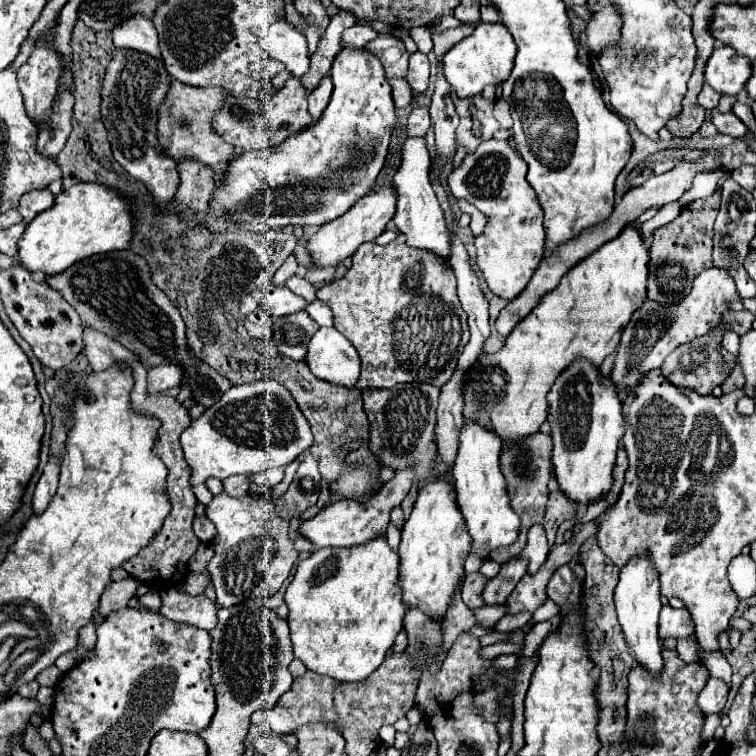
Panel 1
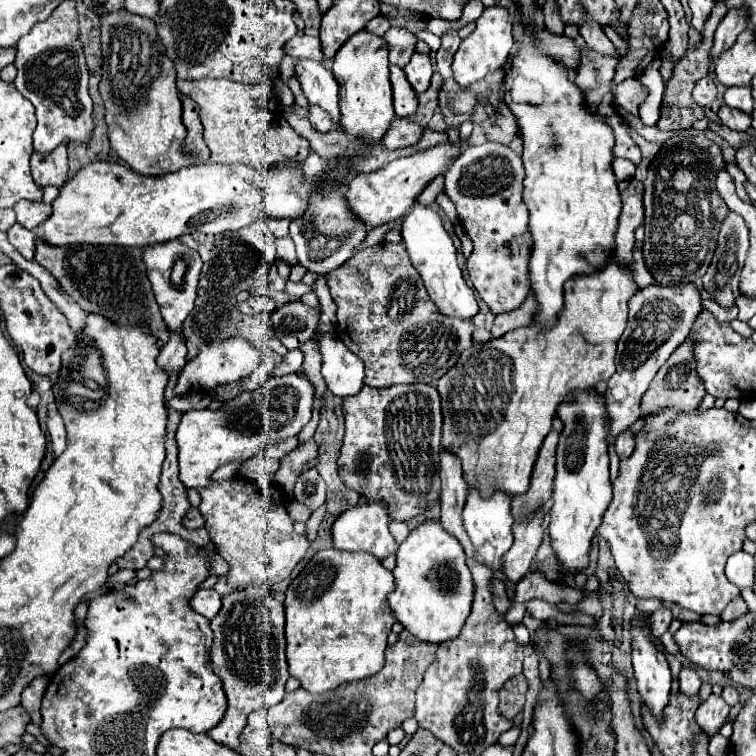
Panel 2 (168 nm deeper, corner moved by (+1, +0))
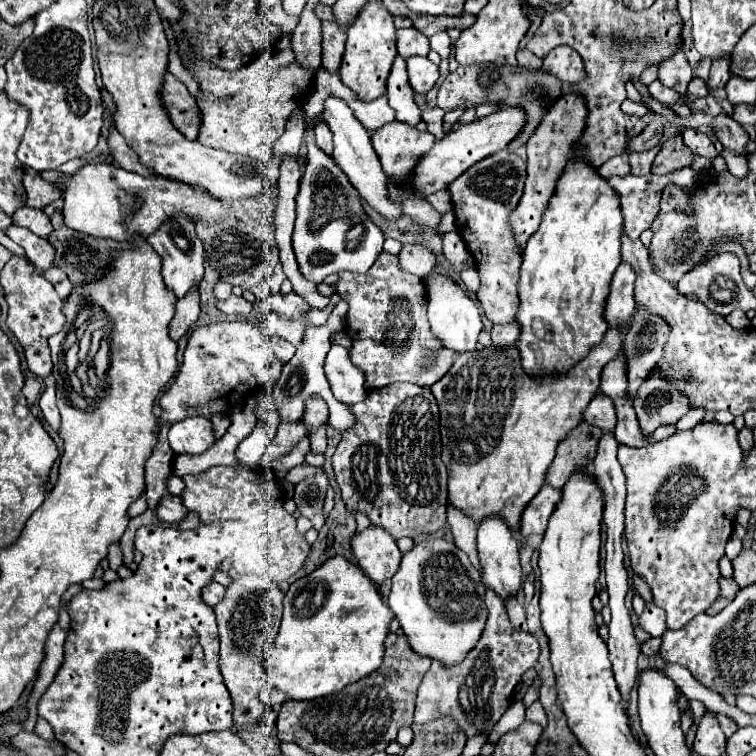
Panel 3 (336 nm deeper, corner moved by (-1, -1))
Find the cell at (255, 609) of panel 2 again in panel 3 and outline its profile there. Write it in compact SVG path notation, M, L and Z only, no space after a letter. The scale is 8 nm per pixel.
M247 574L233 580L225 592L225 598L215 606L221 642L219 668L233 700L233 720L237 724L255 724L265 710L265 704L259 700L259 690L267 686L263 646L275 638L281 624L281 600L283 592L279 590L277 582Z

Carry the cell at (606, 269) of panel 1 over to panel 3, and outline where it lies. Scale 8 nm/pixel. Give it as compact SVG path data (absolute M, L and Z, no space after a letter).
M609 328L603 342L575 364L565 376L549 376L535 380L521 368L517 348L477 348L475 352L457 354L451 370L431 386L441 414L441 460L449 474L449 504L479 524L487 516L501 516L511 530L519 530L519 520L525 506L545 484L545 474L555 458L559 440L583 422L583 410L599 390L601 370L607 360L619 352L623 334L619 328Z

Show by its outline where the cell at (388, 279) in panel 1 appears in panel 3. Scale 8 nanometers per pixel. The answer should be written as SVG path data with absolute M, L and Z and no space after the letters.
M381 252L365 274L341 272L337 294L349 304L345 334L353 338L351 362L365 372L369 390L391 382L411 382L429 388L447 374L457 354L447 352L431 336L423 304L423 280L401 272L397 256Z

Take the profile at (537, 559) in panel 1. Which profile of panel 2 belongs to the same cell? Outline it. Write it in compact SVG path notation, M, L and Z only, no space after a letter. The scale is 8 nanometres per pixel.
M539 569L533 573L527 573L515 587L515 595L511 599L511 605L525 603L529 599L543 599L547 603L553 603L557 607L573 607L579 599L583 597L581 589L575 587L565 587L551 583Z

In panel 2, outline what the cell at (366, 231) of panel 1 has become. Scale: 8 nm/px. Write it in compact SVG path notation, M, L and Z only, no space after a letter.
M443 143L443 145L437 145L433 149L419 151L419 153L413 153L409 157L403 157L403 159L395 159L389 165L381 167L379 171L361 173L349 181L349 191L345 193L347 207L369 229L373 229L377 225L391 223L391 221L399 219L401 215L405 215L403 211L409 209L409 203L413 201L413 197L417 197L431 179L435 179L437 175L443 175L449 169L451 161L459 153L461 153L459 145Z

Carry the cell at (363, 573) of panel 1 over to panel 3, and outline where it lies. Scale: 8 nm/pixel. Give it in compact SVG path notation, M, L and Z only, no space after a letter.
M335 556L335 558L327 560L323 566L319 566L319 568L317 568L315 572L311 572L309 576L293 582L293 584L289 586L287 594L285 594L285 600L283 600L283 620L281 620L281 626L279 626L277 636L273 638L271 646L265 650L265 660L263 660L265 670L267 670L267 676L269 676L269 684L271 684L275 690L285 692L287 698L291 698L291 700L315 700L315 698L321 698L321 696L327 696L327 694L333 694L333 692L343 690L345 686L349 686L349 684L353 684L353 682L369 676L371 672L375 672L375 670L381 666L383 652L385 652L383 642L385 642L385 636L387 636L387 632L389 632L387 626L389 626L391 620L393 620L393 612L383 604L383 600L381 600L381 596L379 596L379 588L375 588L375 586L371 584L371 580L367 580L365 572L363 572L359 566L351 564L351 562L349 562L347 558L343 558L343 556Z

